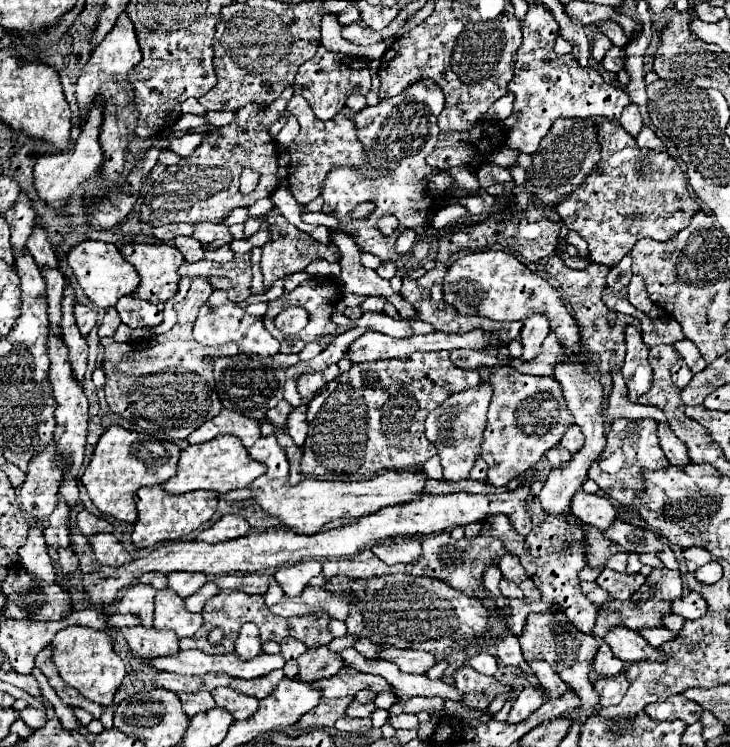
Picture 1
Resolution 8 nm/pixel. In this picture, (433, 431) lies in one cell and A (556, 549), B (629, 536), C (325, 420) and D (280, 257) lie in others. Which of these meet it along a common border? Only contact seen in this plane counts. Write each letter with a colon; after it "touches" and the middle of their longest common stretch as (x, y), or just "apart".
A: apart
B: apart
C: touches (437, 407)
D: apart

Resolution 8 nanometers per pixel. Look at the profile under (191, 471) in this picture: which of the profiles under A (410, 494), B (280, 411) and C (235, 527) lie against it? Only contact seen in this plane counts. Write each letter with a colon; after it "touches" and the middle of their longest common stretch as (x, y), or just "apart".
A: touches (257, 461)
B: apart
C: apart

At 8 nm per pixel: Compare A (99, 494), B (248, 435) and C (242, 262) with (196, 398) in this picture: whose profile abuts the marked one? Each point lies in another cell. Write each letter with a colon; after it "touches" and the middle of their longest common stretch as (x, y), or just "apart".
A: touches (157, 438)
B: touches (203, 423)
C: touches (208, 280)

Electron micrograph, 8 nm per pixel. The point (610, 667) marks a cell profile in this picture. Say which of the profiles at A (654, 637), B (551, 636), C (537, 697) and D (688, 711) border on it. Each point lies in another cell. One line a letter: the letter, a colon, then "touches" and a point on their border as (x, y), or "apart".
A: apart
B: touches (594, 656)
C: apart
D: apart

